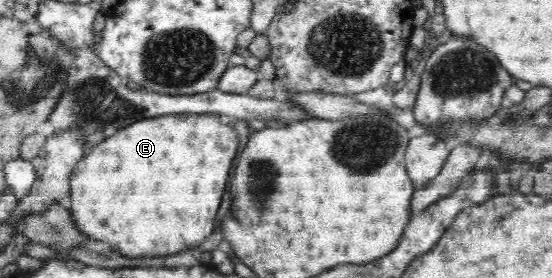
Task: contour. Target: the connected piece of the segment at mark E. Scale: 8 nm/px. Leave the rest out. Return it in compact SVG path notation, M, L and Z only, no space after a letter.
M164 114L134 122L102 140L76 162L68 196L76 229L90 239L108 242L114 252L126 258L170 256L195 248L214 232L216 212L236 154L238 136L230 126L220 124L218 114Z

